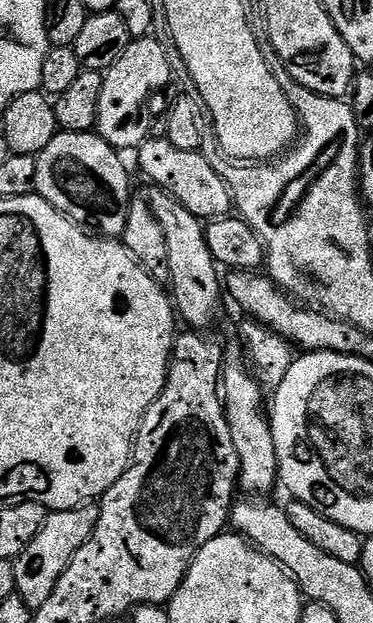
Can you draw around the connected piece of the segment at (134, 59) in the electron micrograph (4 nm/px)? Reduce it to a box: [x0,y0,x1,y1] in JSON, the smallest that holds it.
[95,35,172,151]

